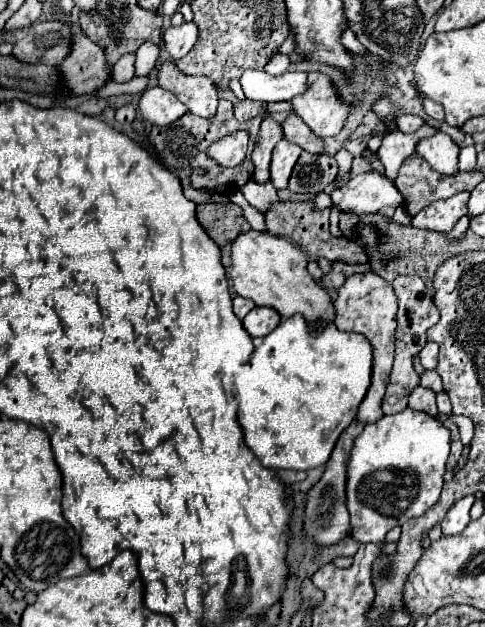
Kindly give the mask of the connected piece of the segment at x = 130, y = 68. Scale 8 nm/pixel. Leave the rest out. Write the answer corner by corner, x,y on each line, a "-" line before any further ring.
129,53
120,58
120,60
112,67
112,79
119,83
125,83
134,77
136,56

